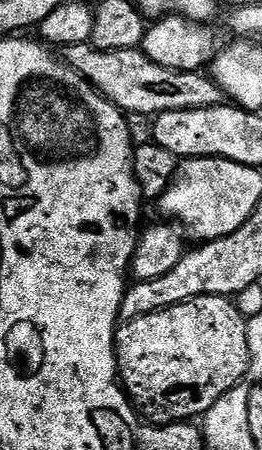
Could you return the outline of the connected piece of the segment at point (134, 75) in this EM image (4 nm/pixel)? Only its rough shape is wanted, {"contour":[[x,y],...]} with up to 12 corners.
{"contour":[[140,48],[63,49],[70,67],[125,114],[213,108],[203,71],[166,70]]}

